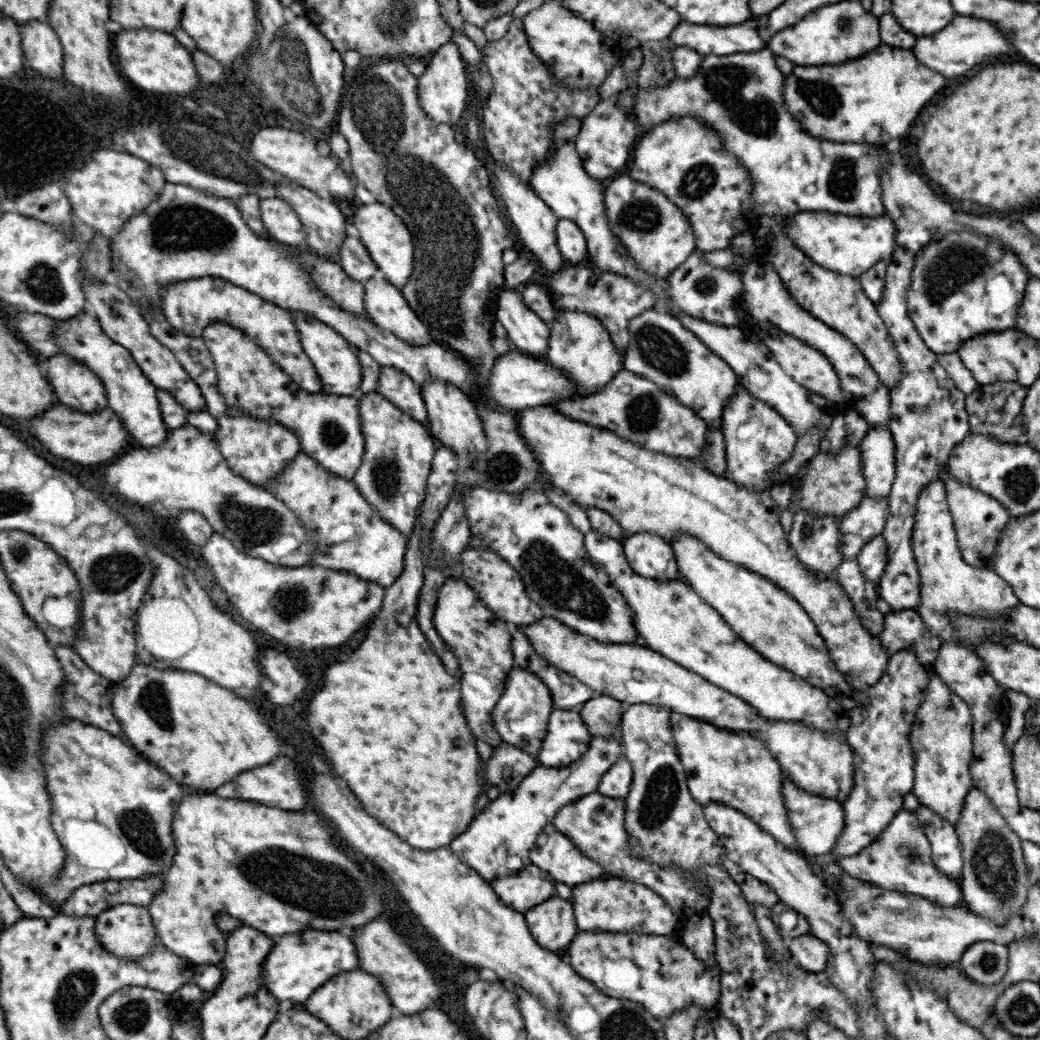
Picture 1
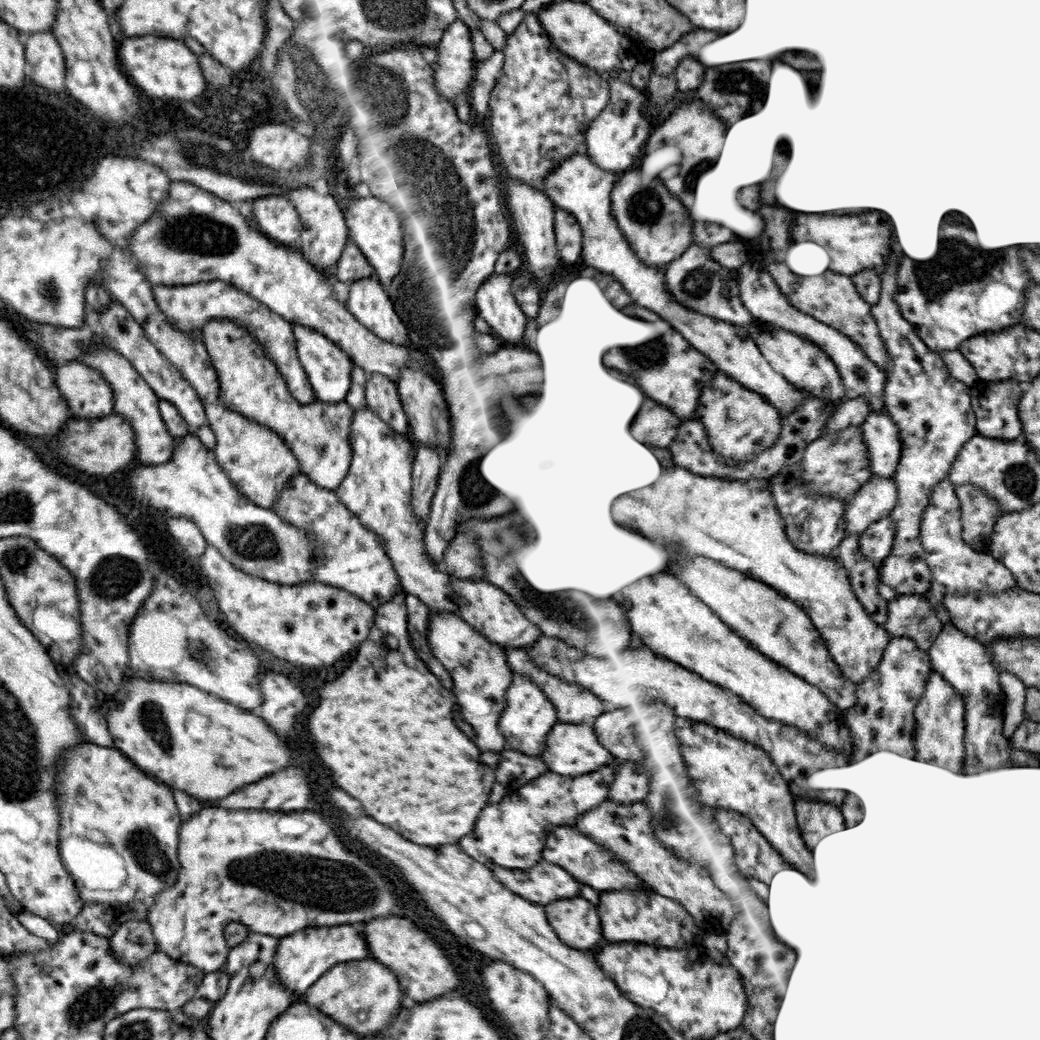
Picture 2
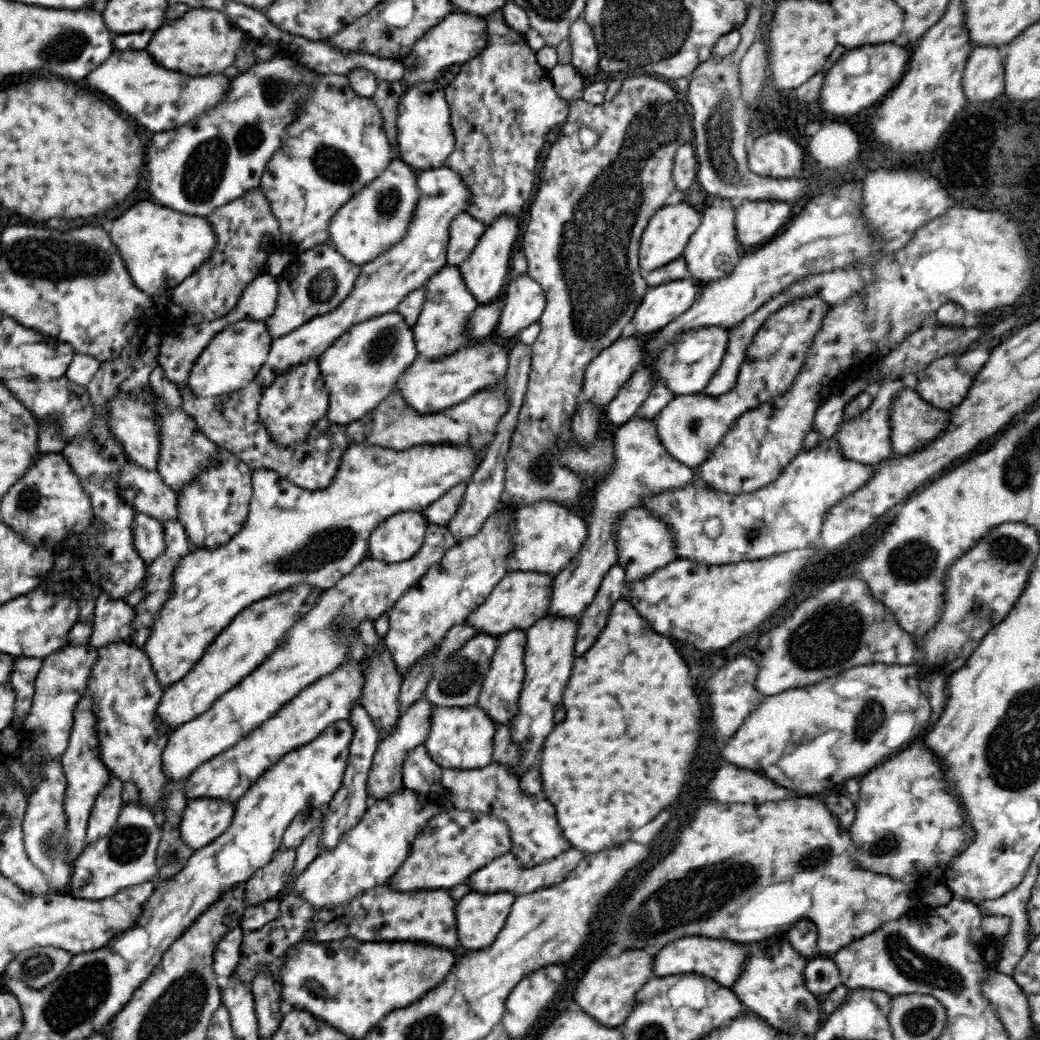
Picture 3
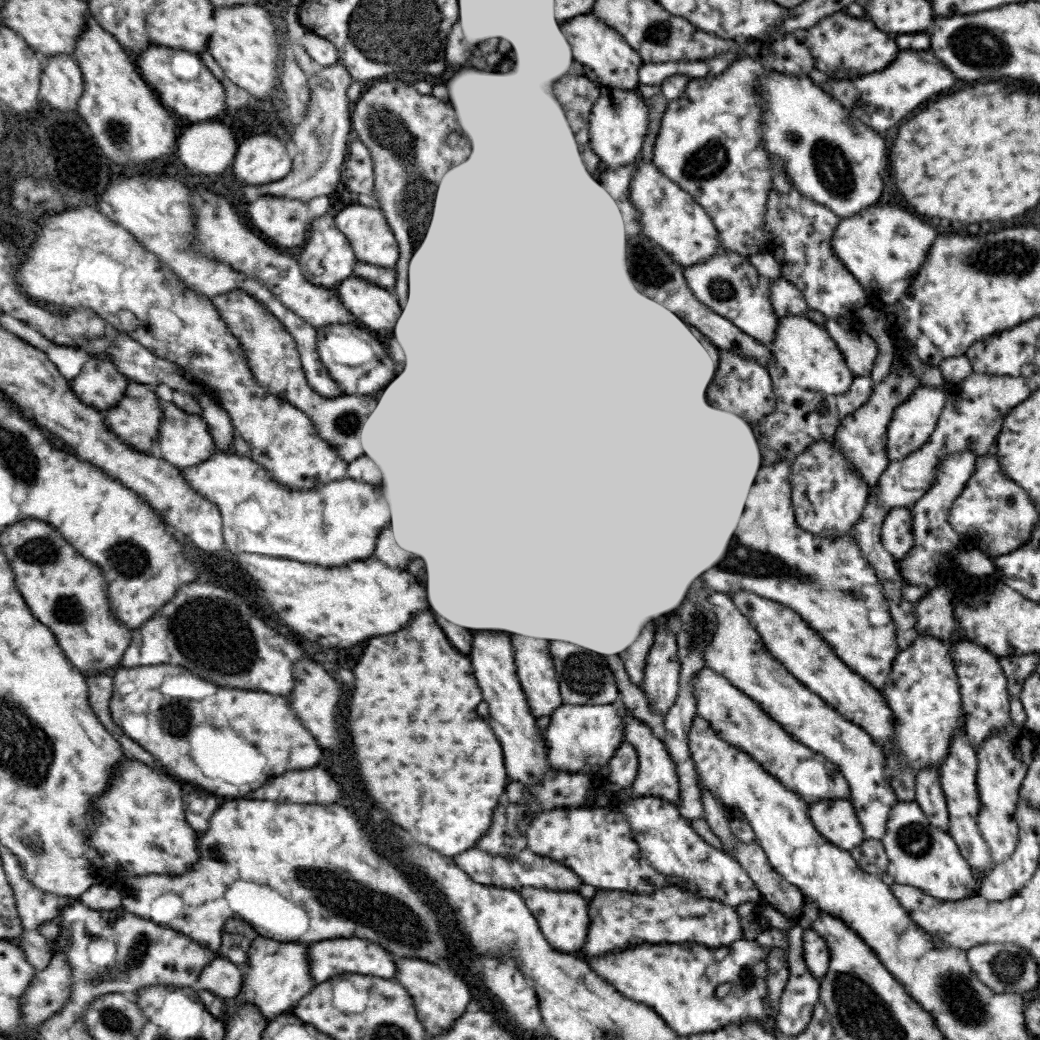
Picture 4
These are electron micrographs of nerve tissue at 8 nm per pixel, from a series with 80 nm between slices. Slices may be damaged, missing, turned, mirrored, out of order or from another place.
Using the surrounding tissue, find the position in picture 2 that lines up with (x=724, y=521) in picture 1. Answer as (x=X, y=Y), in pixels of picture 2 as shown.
(x=707, y=516)

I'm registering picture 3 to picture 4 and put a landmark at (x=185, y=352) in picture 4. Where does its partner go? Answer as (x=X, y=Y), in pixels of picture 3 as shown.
(x=854, y=352)

